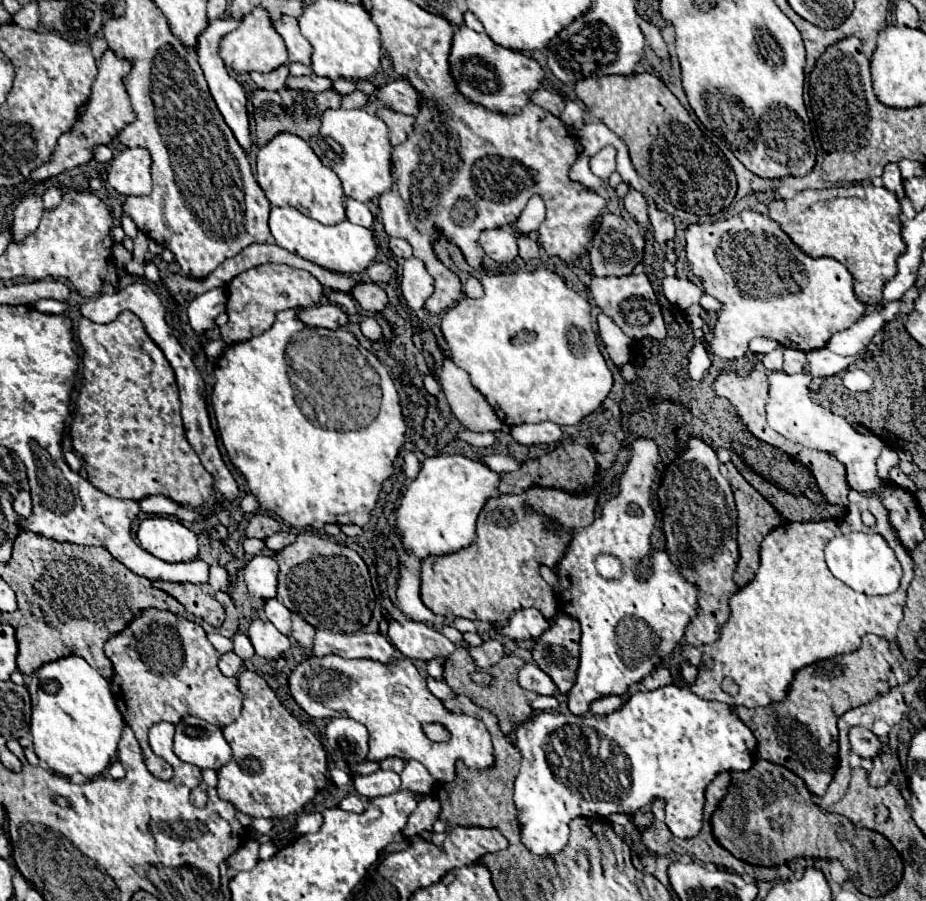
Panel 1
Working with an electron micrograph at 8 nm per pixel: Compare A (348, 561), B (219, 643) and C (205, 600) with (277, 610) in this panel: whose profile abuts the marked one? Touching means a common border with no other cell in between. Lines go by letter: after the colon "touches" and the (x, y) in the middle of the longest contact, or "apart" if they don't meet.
A: touches (283, 604)
B: apart
C: apart

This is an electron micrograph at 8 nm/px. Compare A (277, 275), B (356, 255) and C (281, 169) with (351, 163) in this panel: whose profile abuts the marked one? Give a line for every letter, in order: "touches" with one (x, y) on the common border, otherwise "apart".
A: apart
B: apart
C: touches (328, 167)

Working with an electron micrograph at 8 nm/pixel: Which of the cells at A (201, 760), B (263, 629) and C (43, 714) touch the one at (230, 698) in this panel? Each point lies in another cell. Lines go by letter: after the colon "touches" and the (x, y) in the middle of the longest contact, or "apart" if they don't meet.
A: touches (199, 718)
B: apart
C: touches (116, 704)

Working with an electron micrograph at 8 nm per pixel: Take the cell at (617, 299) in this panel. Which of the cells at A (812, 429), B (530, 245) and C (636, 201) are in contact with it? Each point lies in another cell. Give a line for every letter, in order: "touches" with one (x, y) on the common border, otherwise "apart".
A: apart
B: apart
C: apart

